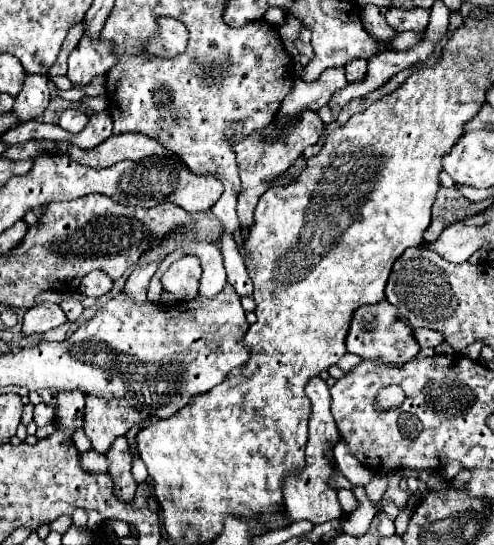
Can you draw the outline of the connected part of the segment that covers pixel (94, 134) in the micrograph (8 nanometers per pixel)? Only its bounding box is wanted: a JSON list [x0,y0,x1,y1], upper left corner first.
[55,109,113,149]

